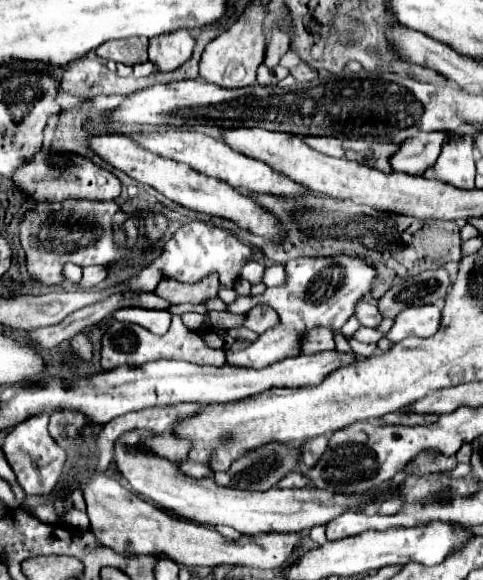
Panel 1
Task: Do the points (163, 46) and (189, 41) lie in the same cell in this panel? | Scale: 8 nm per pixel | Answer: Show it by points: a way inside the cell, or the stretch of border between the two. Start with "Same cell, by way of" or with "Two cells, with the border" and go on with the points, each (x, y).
Same cell, by way of (174, 39)

